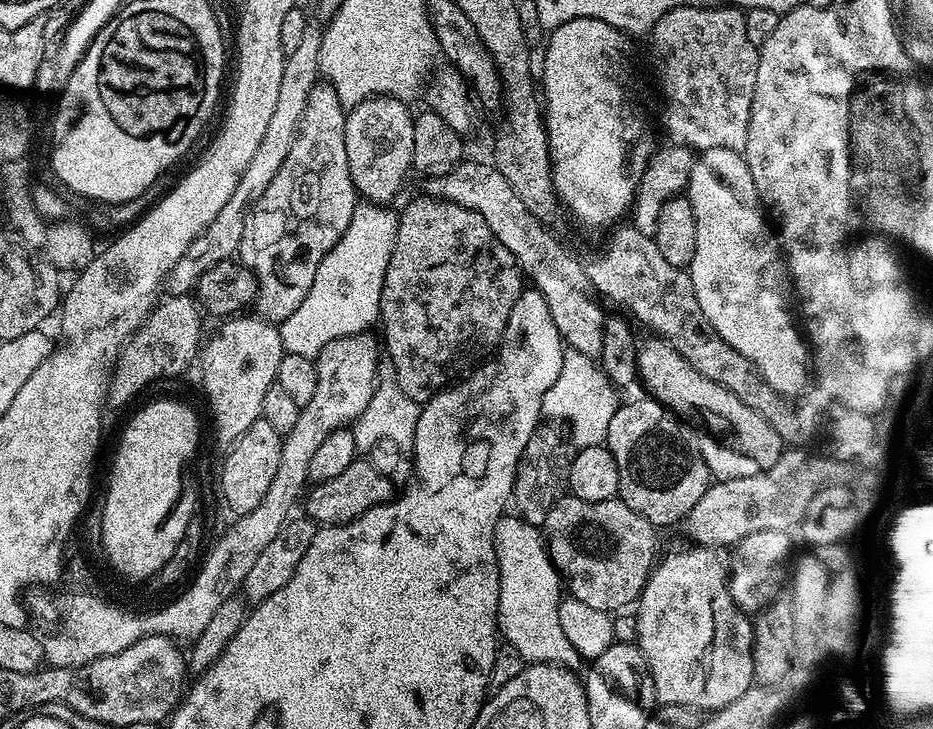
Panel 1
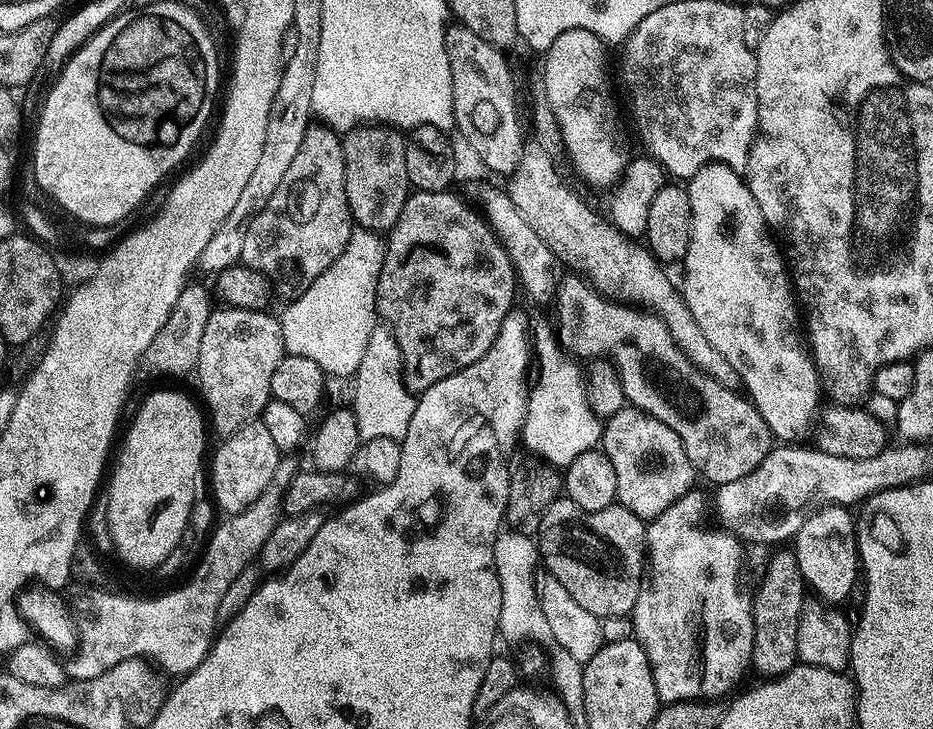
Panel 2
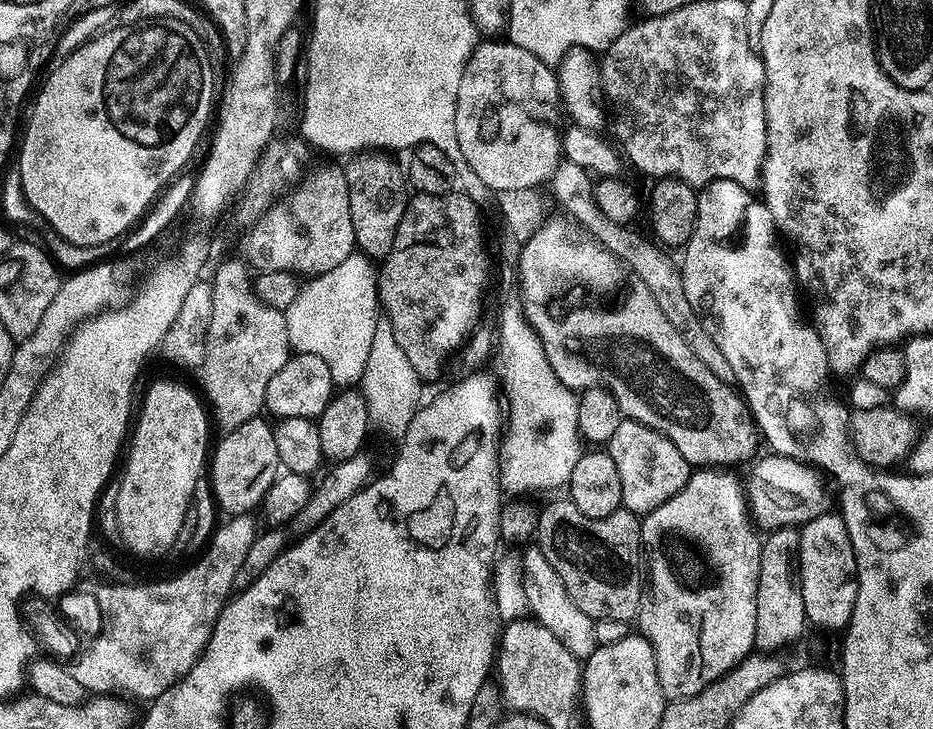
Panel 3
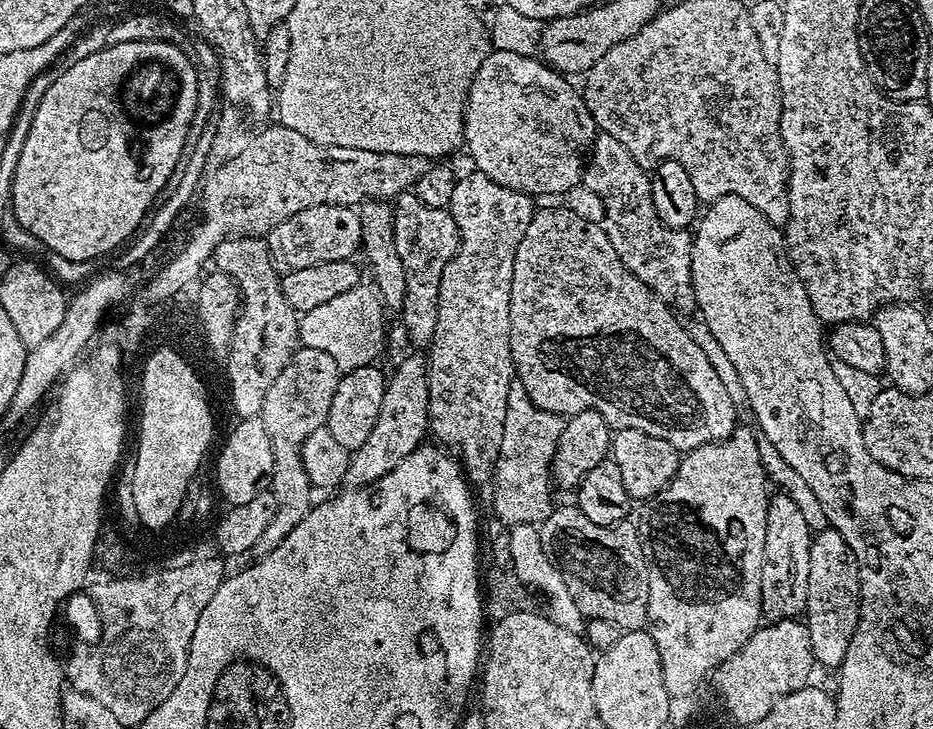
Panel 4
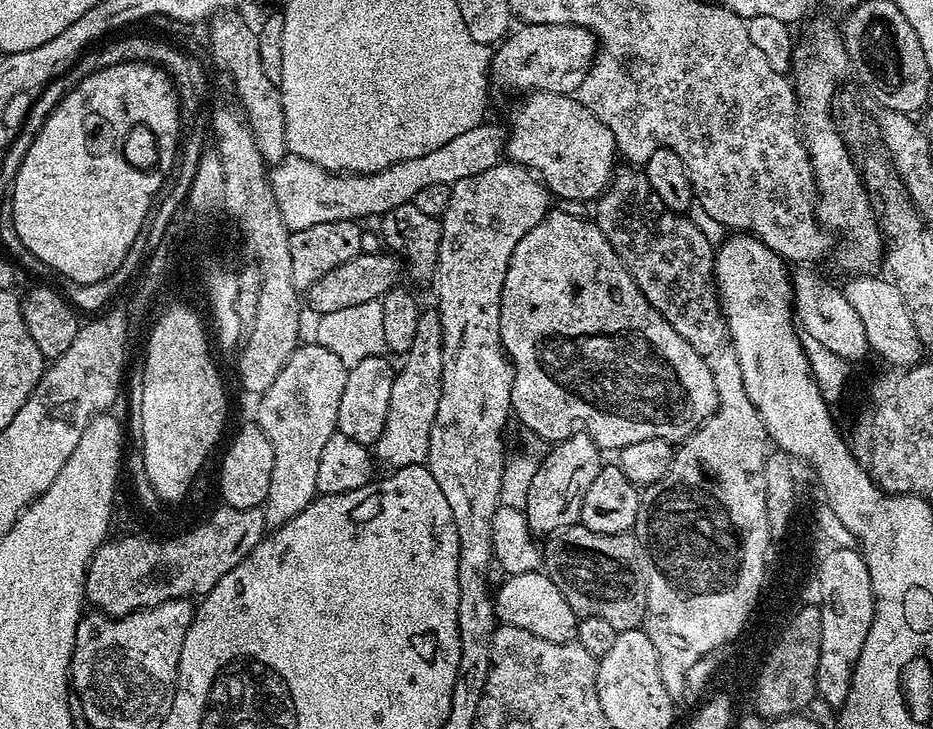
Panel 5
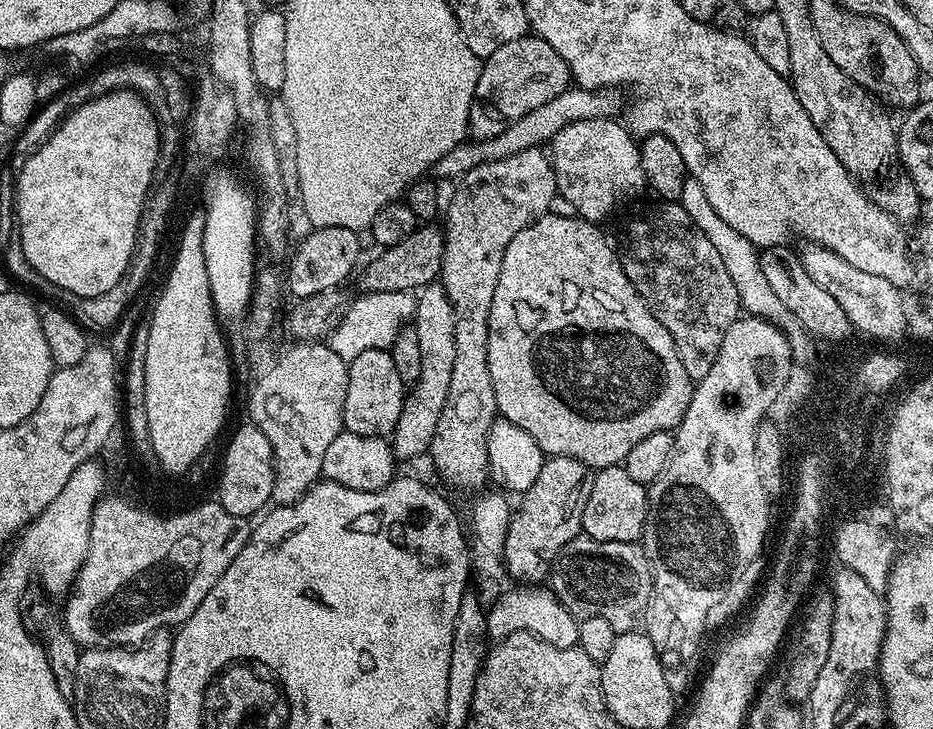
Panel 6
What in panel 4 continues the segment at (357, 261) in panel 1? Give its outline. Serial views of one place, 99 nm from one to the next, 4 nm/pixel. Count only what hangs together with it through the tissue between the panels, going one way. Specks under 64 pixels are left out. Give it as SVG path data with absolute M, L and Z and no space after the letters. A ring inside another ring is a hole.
M357 286L338 298L330 298L324 306L314 306L314 310L303 313L298 320L298 340L305 348L322 350L338 362L341 373L354 370L358 366L373 363L384 344L384 314L386 308L371 287Z

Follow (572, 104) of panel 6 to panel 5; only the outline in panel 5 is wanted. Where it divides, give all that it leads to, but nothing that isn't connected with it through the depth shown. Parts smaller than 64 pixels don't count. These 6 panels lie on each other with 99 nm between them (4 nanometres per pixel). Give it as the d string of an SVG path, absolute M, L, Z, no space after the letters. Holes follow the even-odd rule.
M482 122L474 130L465 130L463 134L450 138L450 142L446 142L446 146L438 146L438 150L430 150L430 154L422 154L422 158L406 158L402 162L394 162L390 166L386 166L386 170L377 172L363 174L327 172L322 166L318 166L306 158L291 154L285 155L284 159L270 172L274 202L282 214L282 222L288 227L289 233L339 220L364 222L367 216L379 218L390 210L394 210L394 206L410 204L414 194L418 194L418 190L423 190L425 186L438 186L439 184L451 186L462 182L462 178L474 178L474 174L482 174L482 170L490 170L490 166L501 163L506 152L505 129L501 125L499 128L496 124L488 123Z

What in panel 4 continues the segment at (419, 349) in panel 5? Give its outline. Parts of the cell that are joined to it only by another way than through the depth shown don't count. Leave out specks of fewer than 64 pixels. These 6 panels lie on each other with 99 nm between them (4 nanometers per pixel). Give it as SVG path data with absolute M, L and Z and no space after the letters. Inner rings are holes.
M412 354L397 366L386 380L382 410L378 410L378 422L370 430L370 438L362 446L353 449L348 458L343 487L361 488L373 484L394 470L403 458L425 443L428 426L428 361L423 355ZM425 435L425 436L424 436Z

